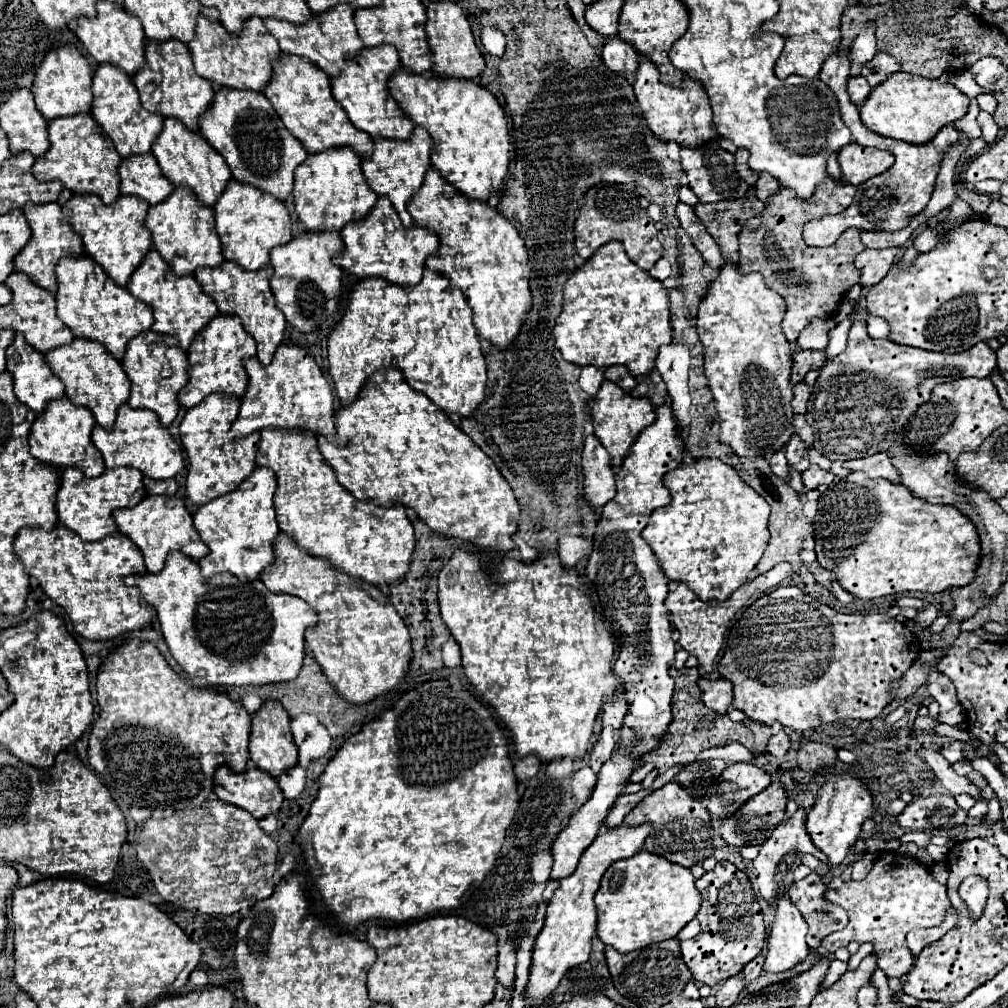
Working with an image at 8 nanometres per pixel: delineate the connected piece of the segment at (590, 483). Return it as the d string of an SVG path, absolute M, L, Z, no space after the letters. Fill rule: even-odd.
M588 435L584 441L582 469L584 469L584 489L588 503L592 507L606 505L616 495L616 483L610 465L610 455L602 447L596 435Z

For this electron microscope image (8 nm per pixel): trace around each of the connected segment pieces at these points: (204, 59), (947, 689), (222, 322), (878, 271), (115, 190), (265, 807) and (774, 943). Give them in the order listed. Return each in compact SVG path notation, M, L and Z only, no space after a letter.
M206 17L198 19L196 29L198 33L188 43L188 49L194 59L196 71L204 79L220 87L232 87L242 91L264 91L268 87L274 71L274 61L280 61L280 47L278 41L268 33L260 17L250 17L240 37L232 37L230 33L226 33L226 29L222 29L220 23L214 23Z
M934 667L928 669L926 689L940 703L940 713L948 713L950 709L954 709L958 705L958 697L956 697L954 683L944 673L940 673Z
M216 315L210 325L198 333L194 343L200 345L190 345L188 349L188 383L178 393L180 407L190 409L210 393L226 393L240 399L248 387L244 357L256 355L256 341L244 331L240 319L234 315Z
M900 247L864 249L864 251L856 257L856 261L854 261L854 265L856 265L856 267L860 269L860 273L862 273L860 285L866 287L866 285L876 285L876 283L880 283L880 281L886 277L888 269L892 267L898 251L900 251Z
M74 115L74 117L60 117L58 121L50 121L48 135L52 145L46 151L46 155L36 159L32 167L32 175L40 183L58 179L74 195L96 193L106 205L118 199L120 195L118 167L122 163L122 157L114 149L114 143L106 135L102 135L102 129L96 125L92 115Z
M220 767L214 775L214 793L220 801L250 811L256 819L280 811L284 801L276 779L262 773L258 767L250 767L242 773L232 773L228 767Z
M782 893L782 897L778 897L778 905L774 907L774 923L766 939L768 955L762 971L780 973L804 961L808 955L806 931L808 925L802 919L800 911L790 901L790 897Z

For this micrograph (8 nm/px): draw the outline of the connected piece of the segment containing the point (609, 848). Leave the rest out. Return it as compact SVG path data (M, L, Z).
M636 825L636 827L614 827L598 835L592 845L582 853L576 873L562 879L560 887L552 895L548 909L546 909L546 923L534 943L530 979L526 985L524 999L530 1007L544 1005L552 991L558 987L562 975L580 963L588 961L590 955L590 941L596 933L596 905L594 893L600 887L600 879L604 871L618 859L628 859L642 849L642 841L646 841L646 833L650 833L650 825Z

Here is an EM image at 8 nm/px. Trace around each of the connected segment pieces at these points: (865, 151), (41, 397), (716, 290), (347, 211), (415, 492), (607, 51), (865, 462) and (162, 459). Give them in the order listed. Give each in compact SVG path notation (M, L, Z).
M850 143L840 149L838 163L844 175L844 181L852 185L860 185L866 179L884 173L894 163L894 155L888 151L878 151L874 147L860 147L858 143Z
M16 335L14 343L6 349L8 373L14 377L14 393L20 403L34 413L42 413L54 399L64 397L64 385L54 377L44 361L44 355L30 349L22 335Z
M726 263L720 267L720 275L710 283L710 289L698 309L696 331L700 343L704 345L704 373L708 379L708 387L714 395L716 411L720 415L720 441L730 445L740 457L768 455L772 451L778 451L794 433L790 407L790 367L794 349L780 329L784 311L786 303L778 293L764 285L762 275L742 275L738 263Z
M326 149L322 153L308 155L304 163L296 169L292 195L300 223L306 227L306 231L312 233L340 233L344 225L364 219L378 201L376 193L372 193L366 185L360 167L360 157L356 157L352 149Z
M380 369L376 371L370 381L366 381L364 389L360 391L358 399L354 401L354 405L350 407L342 407L338 413L336 413L336 431L342 435L342 437L348 437L346 445L344 447L338 447L334 443L324 443L324 437L318 437L318 449L320 453L326 457L326 461L332 465L332 469L336 471L336 477L338 477L338 483L348 489L358 501L384 501L384 505L404 505L404 507L410 507L414 509L414 513L418 515L418 519L422 519L434 533L438 535L444 535L444 537L458 537L462 541L468 541L472 543L476 549L480 551L502 551L502 553L508 553L514 549L514 541L512 541L512 535L518 531L518 515L520 515L520 507L518 507L518 501L508 485L508 481L500 475L500 471L496 469L494 461L482 451L478 449L478 445L474 445L470 441L470 437L466 433L462 433L462 429L458 429L426 395L414 391L406 381L404 381L404 375L398 371L398 369Z
M608 37L602 45L602 59L606 63L608 69L618 71L618 73L626 73L626 71L636 71L638 65L638 51L634 49L634 45L630 45L628 41L622 41L620 37Z
M874 453L870 457L862 457L862 459L852 459L852 461L844 461L842 463L846 469L850 471L864 471L870 479L888 479L892 483L900 483L898 471L894 469L894 465L890 463L888 453Z
M122 405L118 409L116 423L110 431L96 427L92 431L92 443L102 453L106 469L114 467L134 467L142 475L150 479L172 479L184 469L184 457L180 445L170 437L166 429L158 425L158 415L150 413L148 409L130 409L128 405Z

